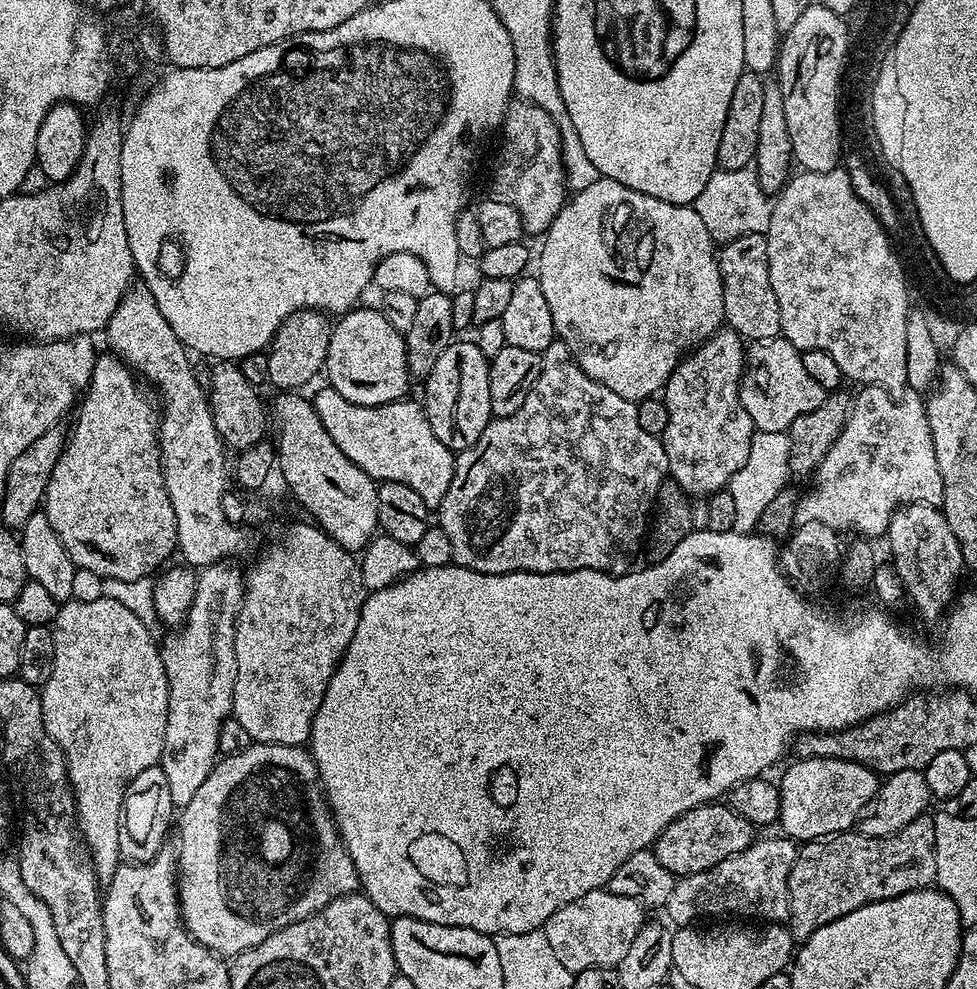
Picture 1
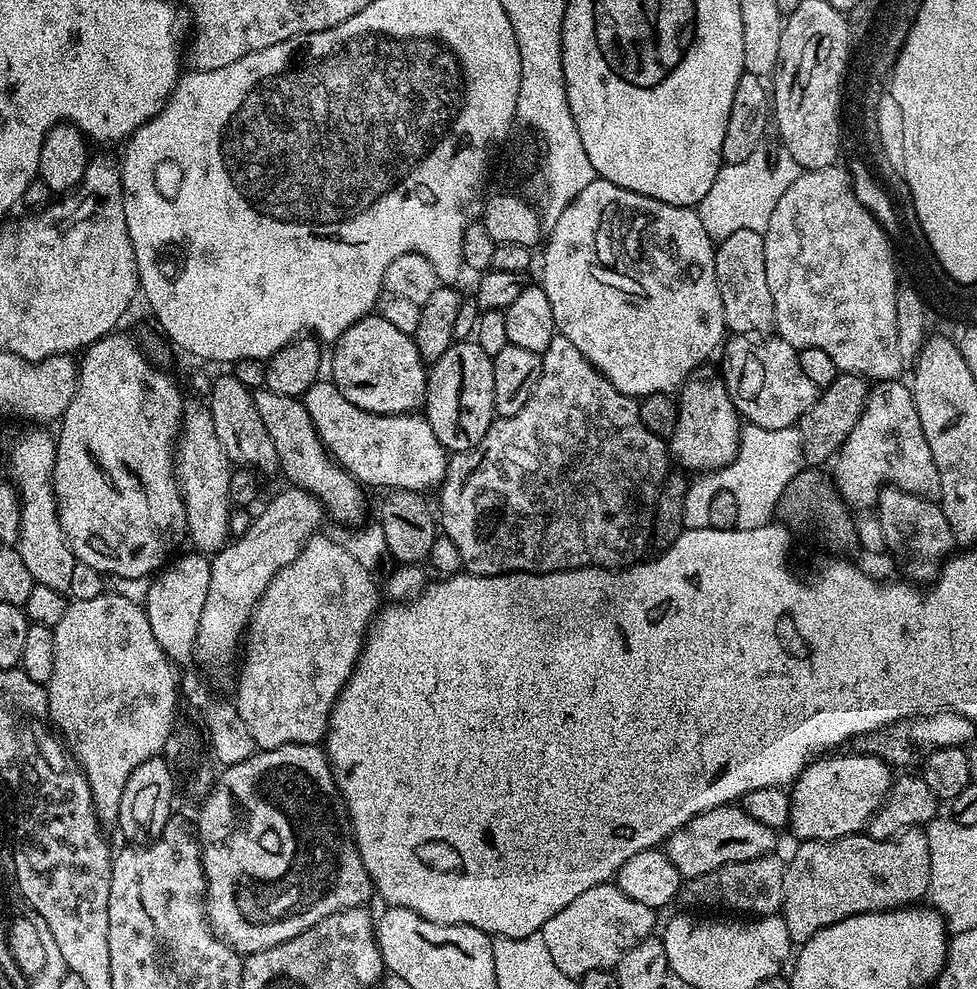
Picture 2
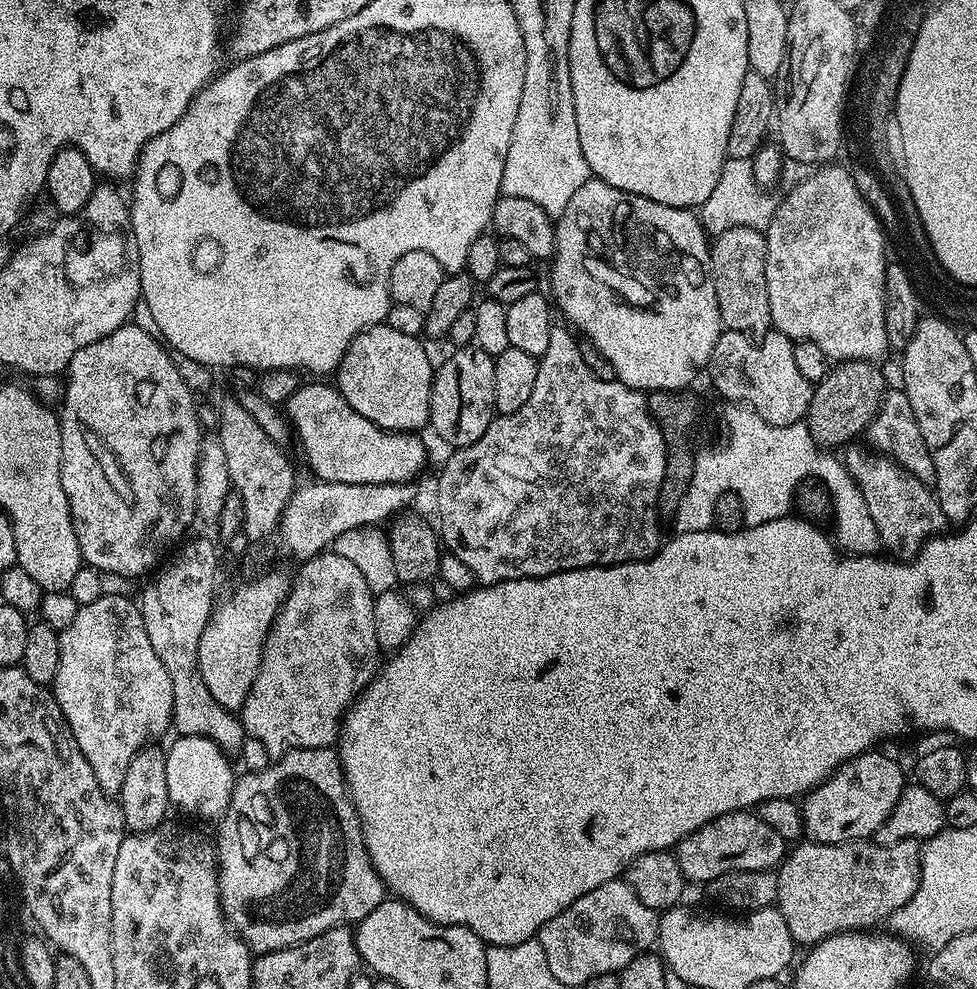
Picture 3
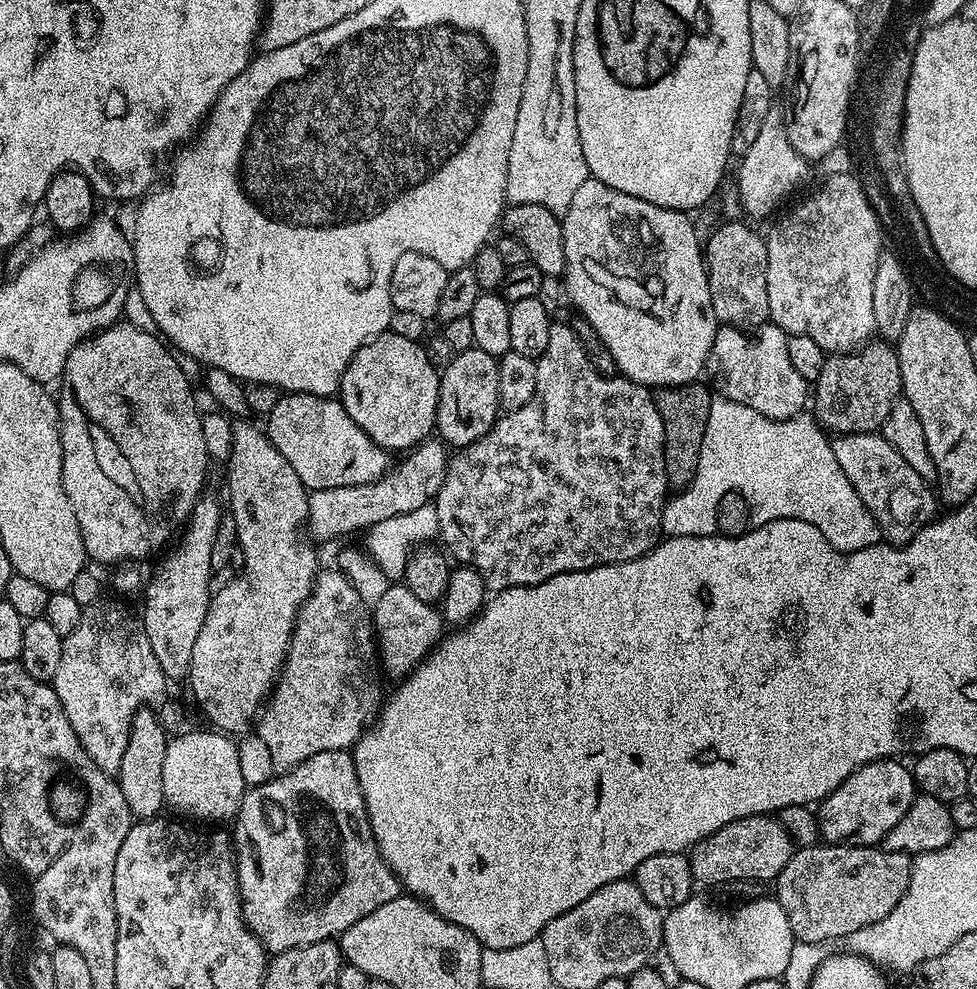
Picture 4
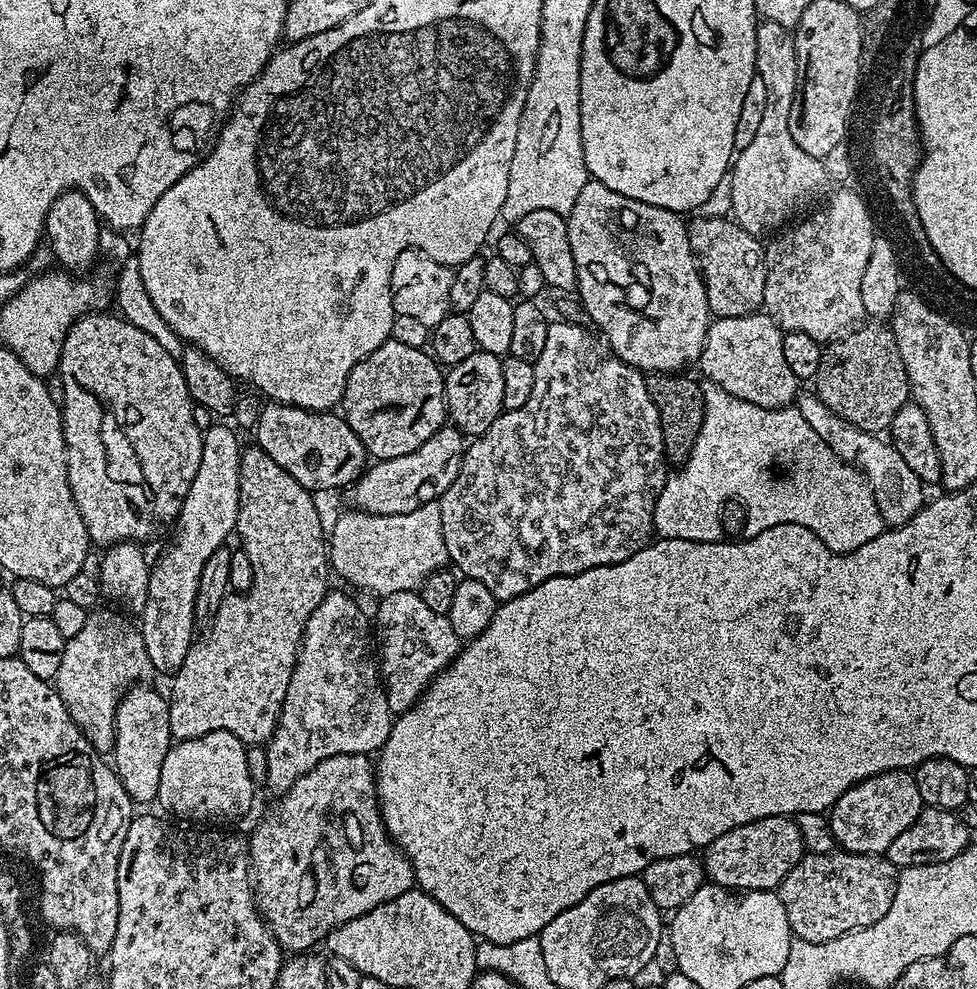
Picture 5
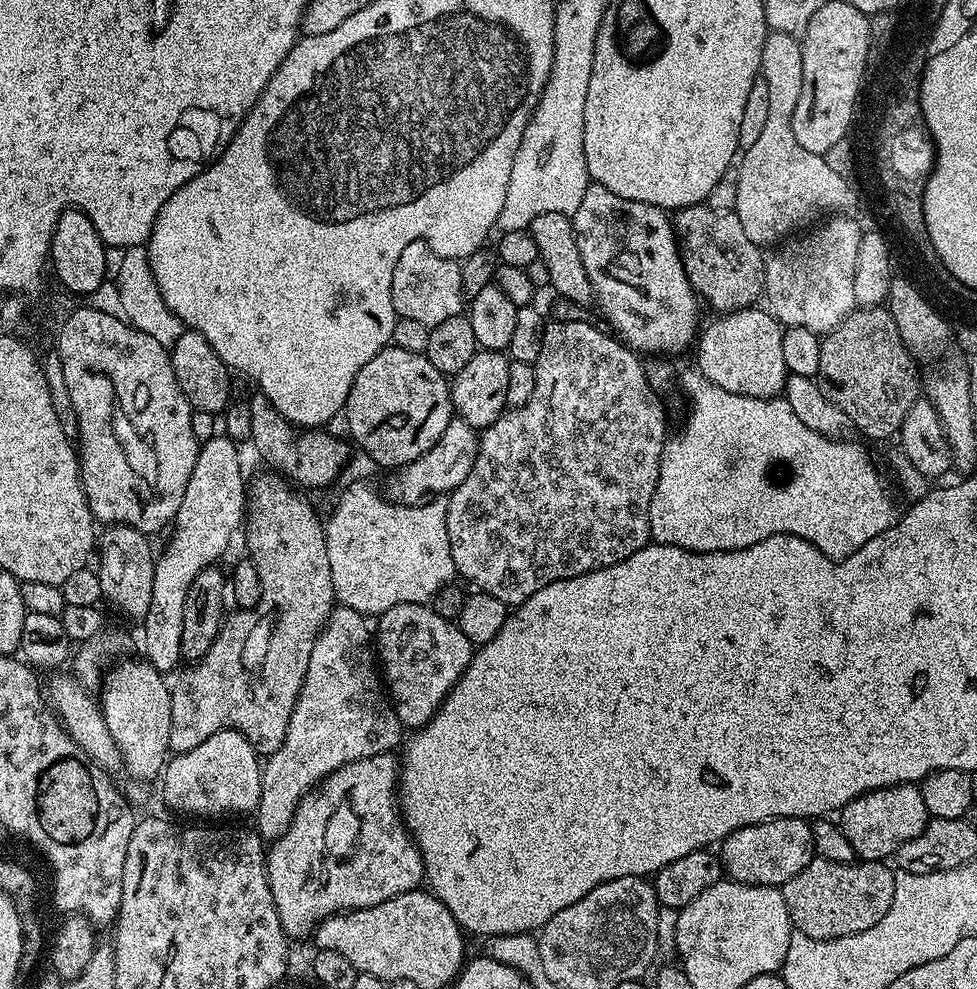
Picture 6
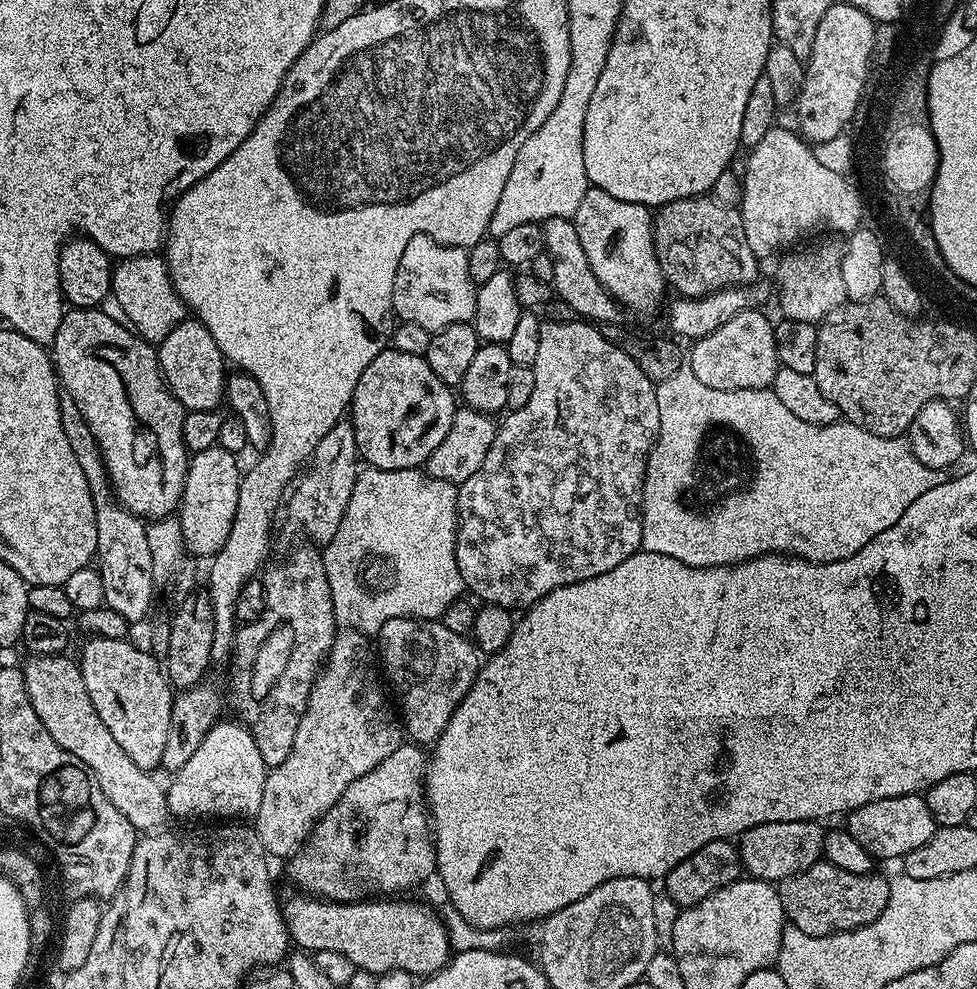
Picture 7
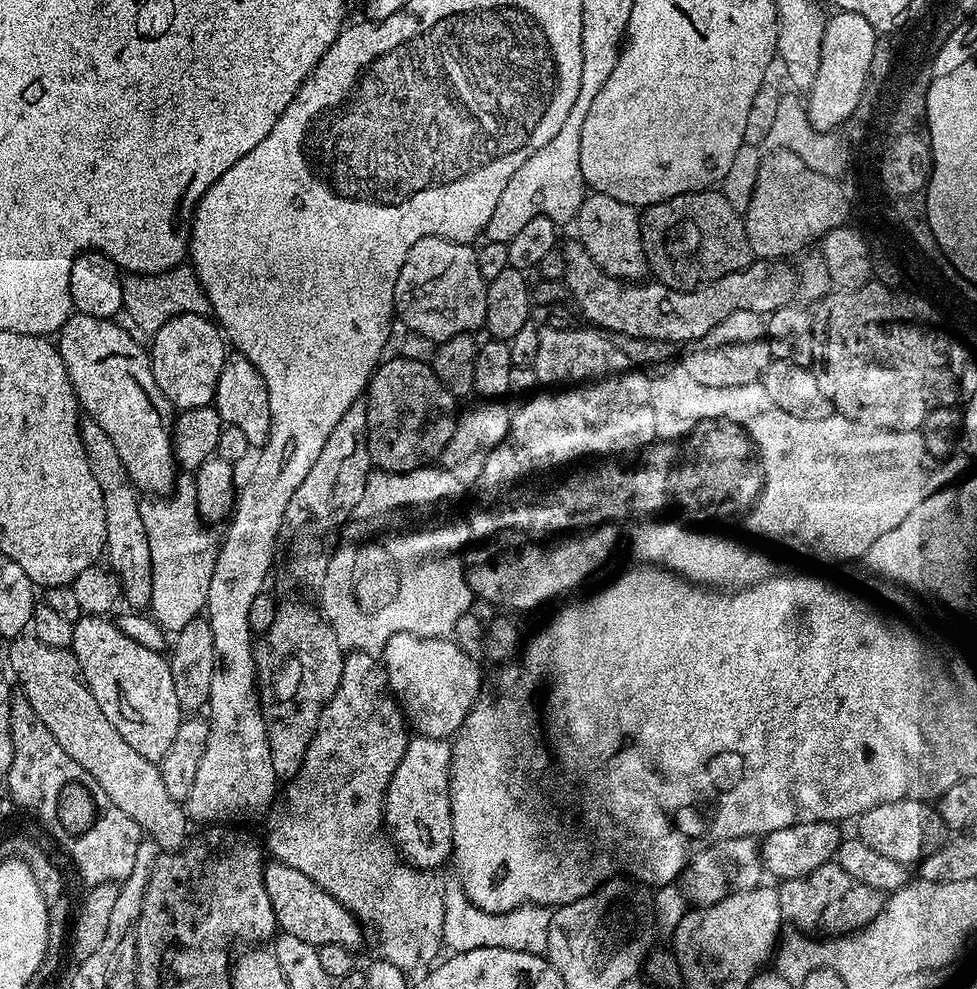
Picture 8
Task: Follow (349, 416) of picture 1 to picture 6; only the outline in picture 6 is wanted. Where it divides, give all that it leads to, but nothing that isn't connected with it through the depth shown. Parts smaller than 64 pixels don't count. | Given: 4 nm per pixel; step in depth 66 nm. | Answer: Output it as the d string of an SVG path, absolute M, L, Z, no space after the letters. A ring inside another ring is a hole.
M253 396L253 400L247 401L252 431L250 444L251 447L256 447L257 454L268 463L265 465L295 482L301 489L322 488L334 483L336 475L343 470L344 463L348 460L349 445L344 445L338 437L324 432L328 430L293 430L282 418L282 414L273 410L265 396Z

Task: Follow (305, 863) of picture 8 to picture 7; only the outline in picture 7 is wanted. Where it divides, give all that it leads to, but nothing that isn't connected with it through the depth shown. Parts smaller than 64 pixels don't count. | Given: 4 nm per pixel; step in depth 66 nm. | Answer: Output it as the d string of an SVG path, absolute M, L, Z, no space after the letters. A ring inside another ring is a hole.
M344 630L337 635L332 649L316 673L316 681L308 695L304 717L298 722L298 734L294 734L294 746L290 754L286 754L283 762L267 773L262 804L254 817L254 827L269 857L291 857L311 836L320 817L336 803L340 793L346 791L358 778L374 770L374 766L390 758L390 754L394 754L394 750L401 746L401 717L394 711L386 695L377 665L372 665L374 652L368 649L368 642L370 640L367 635L355 630Z

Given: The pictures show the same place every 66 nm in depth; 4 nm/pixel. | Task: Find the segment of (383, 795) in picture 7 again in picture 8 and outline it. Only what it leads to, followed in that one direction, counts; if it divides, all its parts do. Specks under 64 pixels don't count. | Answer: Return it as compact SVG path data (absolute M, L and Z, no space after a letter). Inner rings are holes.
M413 735L384 789L383 823L387 831L388 828L392 831L395 847L413 868L433 870L439 864L449 863L452 854L452 803L448 798L451 769L452 745L447 739Z

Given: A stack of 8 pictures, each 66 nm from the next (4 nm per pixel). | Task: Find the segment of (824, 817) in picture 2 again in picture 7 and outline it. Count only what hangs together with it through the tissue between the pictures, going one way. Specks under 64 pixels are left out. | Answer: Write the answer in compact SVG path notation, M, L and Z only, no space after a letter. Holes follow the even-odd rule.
M923 795L895 796L885 800L875 800L869 804L856 808L847 813L846 830L872 855L873 858L880 856L884 860L903 858L910 850L918 850L928 839L936 833L937 825L928 810L927 799Z

